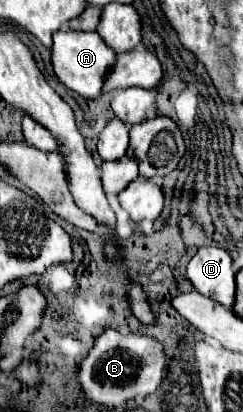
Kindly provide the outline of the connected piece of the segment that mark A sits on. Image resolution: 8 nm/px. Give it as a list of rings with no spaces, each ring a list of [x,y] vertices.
[[[57,31],[53,35],[53,55],[51,55],[53,71],[59,81],[71,91],[79,93],[85,99],[99,97],[103,91],[103,81],[107,81],[107,73],[111,73],[111,65],[115,65],[115,51],[99,37],[97,31]]]

